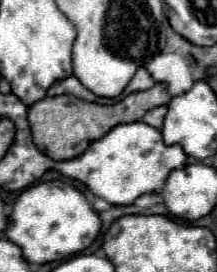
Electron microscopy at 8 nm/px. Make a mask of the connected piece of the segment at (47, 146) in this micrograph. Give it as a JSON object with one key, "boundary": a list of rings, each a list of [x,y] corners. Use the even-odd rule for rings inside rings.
{"boundary":[[[155,84],[149,90],[143,92],[133,92],[127,98],[123,98],[117,104],[111,106],[101,106],[93,102],[85,102],[77,96],[65,94],[65,96],[53,96],[53,98],[43,98],[29,106],[29,126],[33,132],[35,146],[47,154],[53,160],[71,160],[77,158],[79,154],[85,152],[85,148],[105,136],[113,126],[125,124],[125,122],[137,122],[145,116],[147,110],[163,106],[171,100],[169,92],[165,90],[163,84]]]}

